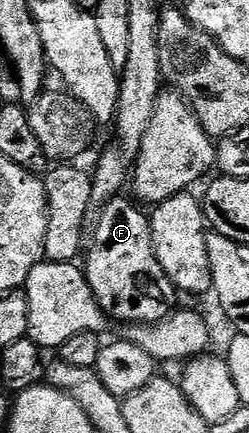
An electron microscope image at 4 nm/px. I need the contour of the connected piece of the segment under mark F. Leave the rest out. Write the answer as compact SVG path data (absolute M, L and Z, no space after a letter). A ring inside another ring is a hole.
M125 199L112 200L100 209L101 217L97 220L97 229L94 232L92 229L83 271L106 317L113 319L114 316L125 326L157 324L173 315L179 293L163 266L159 266L159 258L155 258L150 217L146 213L144 216L132 199Z

